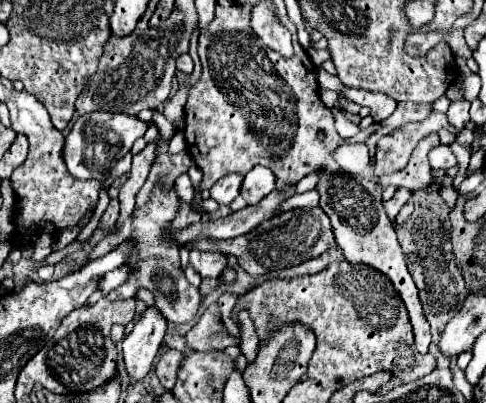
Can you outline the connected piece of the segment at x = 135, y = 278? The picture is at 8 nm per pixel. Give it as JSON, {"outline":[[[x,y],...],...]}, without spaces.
{"outline":[[[157,183],[147,203],[133,213],[133,231],[127,237],[127,241],[139,241],[139,253],[135,253],[135,257],[127,261],[131,267],[131,275],[127,277],[127,281],[117,289],[113,289],[107,295],[107,299],[117,301],[117,299],[135,297],[137,291],[143,289],[145,285],[149,291],[153,291],[157,307],[167,321],[187,323],[195,319],[197,307],[201,303],[201,295],[193,285],[189,285],[189,281],[183,275],[183,269],[179,263],[179,245],[175,245],[175,241],[167,241],[167,231],[171,229],[171,221],[175,219],[179,205],[181,203],[175,193],[175,187],[171,187],[169,191],[163,191],[161,183]]]}

